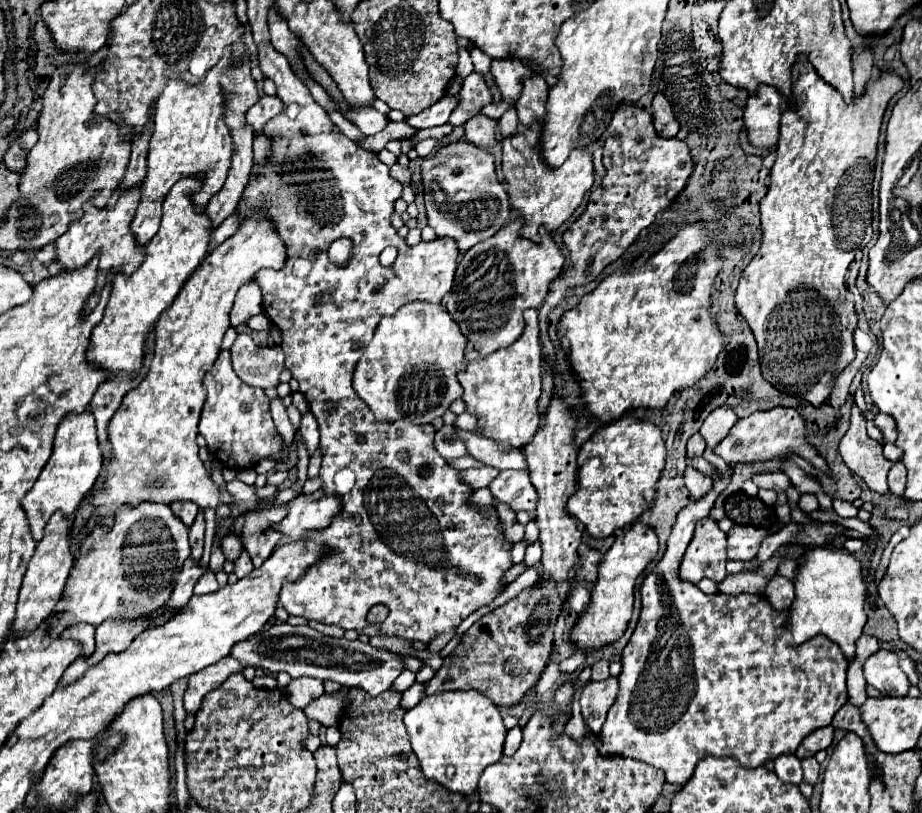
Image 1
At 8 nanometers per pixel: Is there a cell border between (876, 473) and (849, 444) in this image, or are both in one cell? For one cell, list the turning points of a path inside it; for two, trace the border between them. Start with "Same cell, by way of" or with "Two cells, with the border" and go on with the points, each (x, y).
Same cell, by way of (869, 453)

